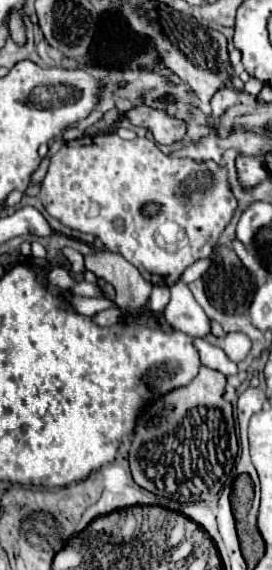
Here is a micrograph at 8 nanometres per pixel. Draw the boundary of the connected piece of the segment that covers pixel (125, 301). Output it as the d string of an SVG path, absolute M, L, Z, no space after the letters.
M102 250L98 254L86 256L86 270L92 270L98 278L110 282L116 290L114 302L118 302L122 308L140 308L150 296L152 284L146 282L140 272L126 262L120 254Z

